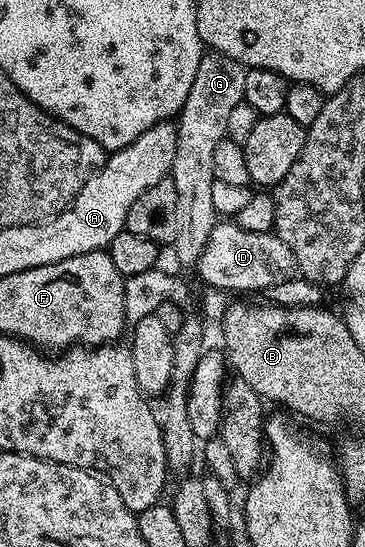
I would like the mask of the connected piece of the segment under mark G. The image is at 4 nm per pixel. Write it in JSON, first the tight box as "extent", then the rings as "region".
{"extent":[171,52,246,266],"region":[[[206,52],[199,63],[199,71],[195,71],[195,83],[191,83],[191,95],[187,95],[187,103],[183,103],[177,121],[177,146],[175,147],[175,163],[171,170],[171,176],[175,183],[175,239],[171,246],[171,252],[177,256],[181,265],[196,266],[197,260],[203,255],[203,247],[207,247],[207,239],[211,231],[219,223],[219,214],[211,203],[211,187],[214,183],[215,171],[214,156],[215,147],[221,141],[226,140],[227,119],[230,112],[245,99],[245,71],[246,66],[240,65],[235,59],[231,59],[222,53]]]}

